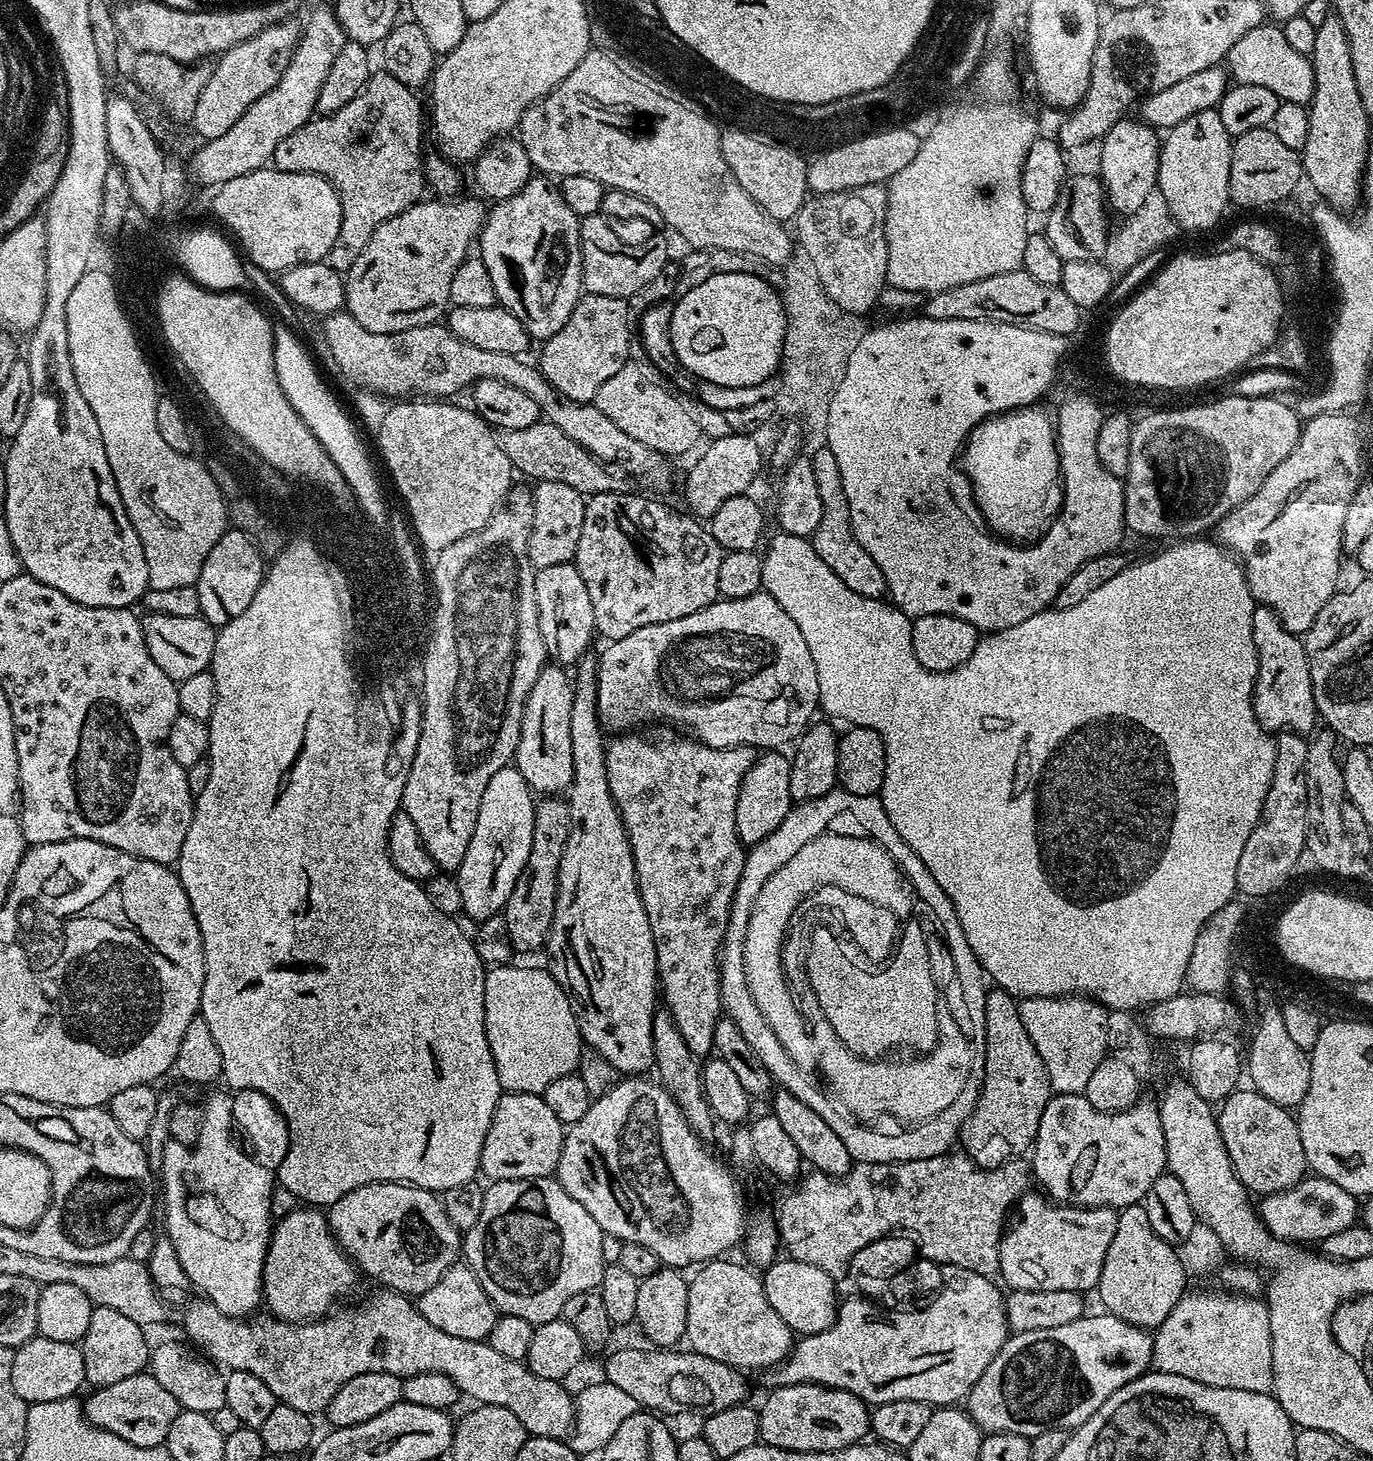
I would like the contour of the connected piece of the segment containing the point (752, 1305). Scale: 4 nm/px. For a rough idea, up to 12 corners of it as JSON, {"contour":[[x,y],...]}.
{"contour":[[717,1258],[688,1280],[687,1347],[775,1369],[794,1333],[751,1267]]}

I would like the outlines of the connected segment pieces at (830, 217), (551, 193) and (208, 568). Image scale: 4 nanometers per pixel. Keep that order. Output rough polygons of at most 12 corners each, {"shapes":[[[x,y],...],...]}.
{"shapes":[[[883,183],[813,195],[794,221],[841,312],[888,284]],[[533,175],[487,209],[478,259],[533,341],[581,298],[581,217]],[[224,532],[194,585],[214,626],[238,618],[264,580],[265,557]]]}

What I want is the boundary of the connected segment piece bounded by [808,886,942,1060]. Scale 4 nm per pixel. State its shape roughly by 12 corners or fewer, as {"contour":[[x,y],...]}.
{"contour":[[834,886],[820,908],[812,978],[837,1038],[878,1060],[931,1052],[942,1005],[924,960],[864,972],[892,944],[892,920]]}

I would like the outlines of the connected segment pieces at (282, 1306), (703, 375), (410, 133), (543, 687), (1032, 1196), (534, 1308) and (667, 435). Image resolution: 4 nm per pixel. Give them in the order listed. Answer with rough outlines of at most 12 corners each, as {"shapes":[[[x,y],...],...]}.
{"shapes":[[[298,1206],[268,1241],[277,1320],[329,1315],[358,1269],[323,1211]],[[714,274],[675,301],[680,365],[758,386],[784,359],[781,293]],[[383,70],[270,164],[340,195],[326,263],[346,274],[426,192],[413,89]],[[545,666],[524,703],[514,767],[564,794],[573,681]],[[1035,1191],[1000,1241],[1012,1290],[1100,1283],[1117,1209]],[[552,1176],[494,1180],[462,1260],[533,1326],[599,1289],[605,1232]],[[629,362],[594,403],[630,438],[680,456],[697,423],[651,364]]]}

